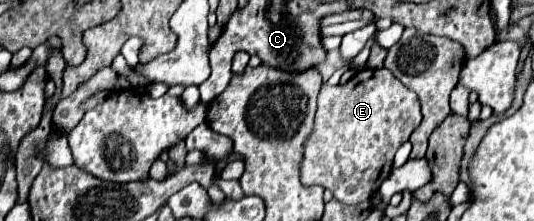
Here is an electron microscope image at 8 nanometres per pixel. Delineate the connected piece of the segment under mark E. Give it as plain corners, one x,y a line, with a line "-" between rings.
386,68
362,70
340,86
324,84
318,94
314,130
300,162
302,184
324,186
342,204
370,200
390,176
398,146
410,138
420,120
418,98

